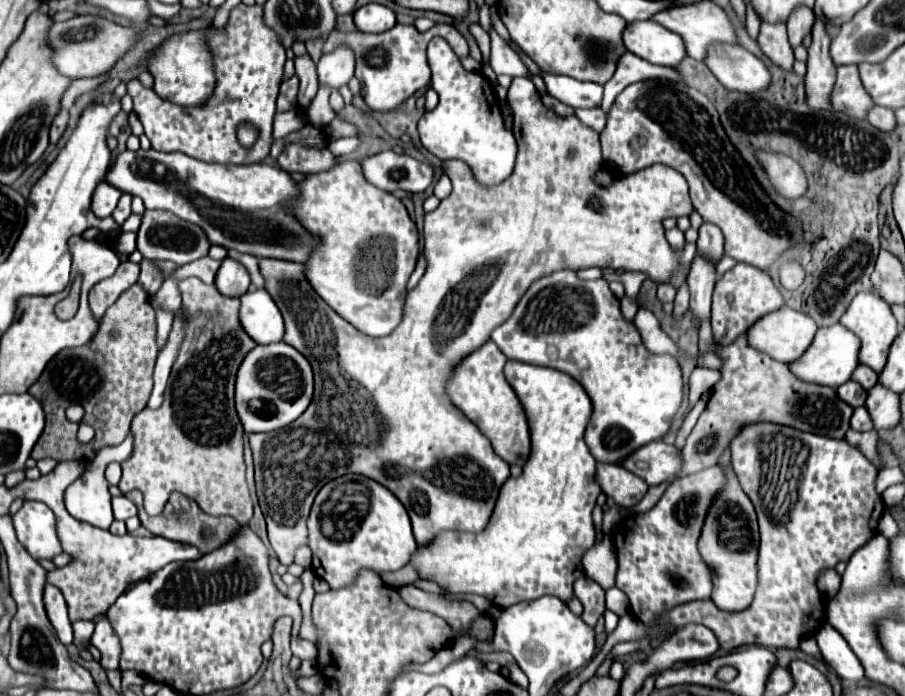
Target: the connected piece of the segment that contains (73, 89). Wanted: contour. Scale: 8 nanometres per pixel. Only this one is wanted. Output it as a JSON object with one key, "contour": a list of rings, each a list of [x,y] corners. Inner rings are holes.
{"contour":[[[103,75],[93,77],[93,79],[73,79],[73,81],[69,83],[69,87],[65,89],[63,97],[61,97],[61,107],[63,107],[63,109],[69,109],[69,107],[73,105],[73,101],[75,101],[81,93],[85,93],[85,91],[89,91],[89,89],[95,89],[103,79],[105,79]]]}

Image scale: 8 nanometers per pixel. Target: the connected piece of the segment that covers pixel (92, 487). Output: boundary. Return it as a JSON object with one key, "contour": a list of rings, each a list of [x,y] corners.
{"contour":[[[133,433],[127,435],[127,439],[117,445],[117,447],[107,447],[107,449],[101,449],[97,453],[97,457],[87,463],[87,469],[85,473],[67,487],[65,491],[65,507],[67,511],[79,519],[79,521],[85,521],[85,523],[91,523],[99,529],[109,529],[109,525],[113,523],[113,511],[111,511],[111,495],[109,495],[109,483],[105,481],[105,467],[115,459],[115,461],[125,461],[129,457],[129,453],[133,451]]]}

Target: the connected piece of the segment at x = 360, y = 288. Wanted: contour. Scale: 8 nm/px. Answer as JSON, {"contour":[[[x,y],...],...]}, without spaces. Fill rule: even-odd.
{"contour":[[[341,161],[331,171],[309,175],[303,185],[303,201],[299,201],[299,217],[311,233],[323,237],[323,249],[307,263],[307,279],[313,289],[331,305],[343,319],[347,319],[355,329],[369,337],[389,335],[403,317],[407,281],[415,269],[419,255],[419,231],[411,217],[395,195],[371,185],[357,161]]]}

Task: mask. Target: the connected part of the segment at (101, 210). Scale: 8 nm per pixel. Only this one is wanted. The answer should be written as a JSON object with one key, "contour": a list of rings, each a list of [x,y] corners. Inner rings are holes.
{"contour":[[[99,183],[99,189],[95,189],[95,197],[93,197],[93,203],[91,203],[91,209],[97,217],[109,217],[115,207],[117,207],[117,201],[121,197],[121,191],[115,189],[113,185],[109,183]]]}

